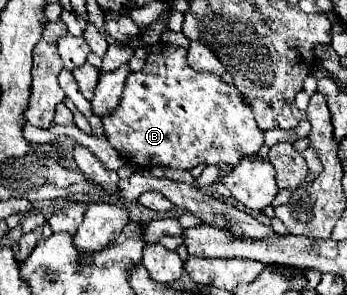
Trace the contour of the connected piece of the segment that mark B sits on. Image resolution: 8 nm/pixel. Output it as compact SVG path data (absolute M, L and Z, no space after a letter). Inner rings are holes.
M153 44L149 48L145 68L127 76L121 102L115 112L103 116L103 128L109 144L127 158L131 166L141 168L169 166L191 170L197 164L235 166L239 156L257 154L263 146L263 134L253 118L253 108L247 104L243 94L235 84L225 84L213 72L195 72L187 64L187 48L183 46L163 48L161 44Z

